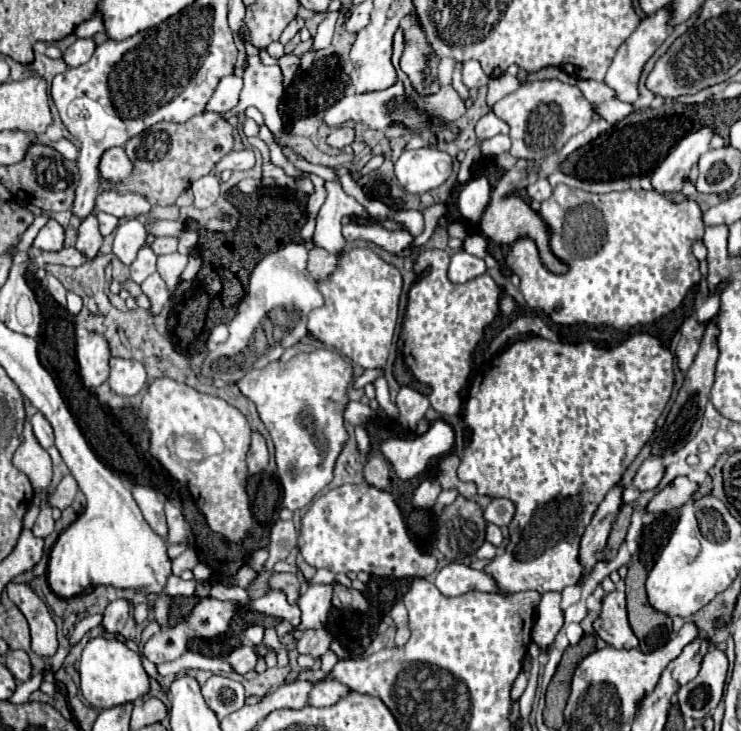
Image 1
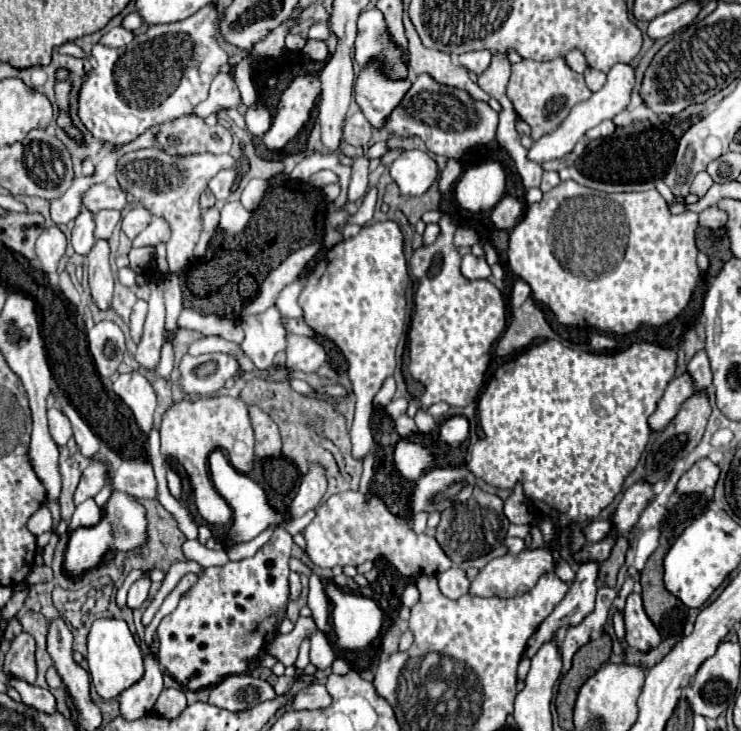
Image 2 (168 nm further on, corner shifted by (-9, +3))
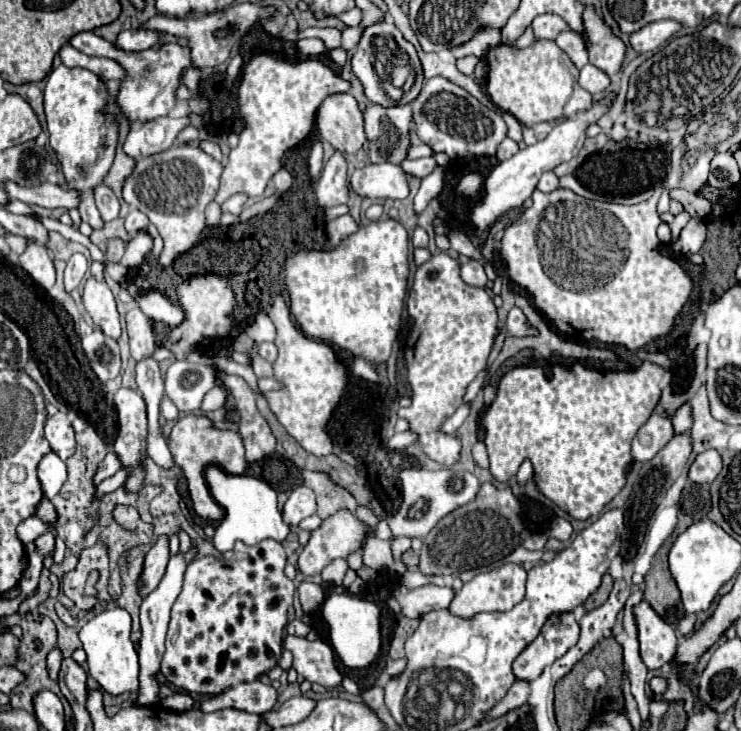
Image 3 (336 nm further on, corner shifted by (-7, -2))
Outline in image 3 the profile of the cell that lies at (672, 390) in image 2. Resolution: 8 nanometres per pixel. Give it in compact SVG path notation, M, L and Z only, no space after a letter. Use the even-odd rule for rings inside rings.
M655 410L633 440L635 462L649 462L671 438L673 438L671 420L663 420L663 416L659 416L659 410Z

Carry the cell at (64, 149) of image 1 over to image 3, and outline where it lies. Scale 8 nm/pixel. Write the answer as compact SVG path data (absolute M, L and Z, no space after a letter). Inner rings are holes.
M99 186L97 192L101 192L101 198L97 198L97 208L99 208L99 214L103 218L103 222L111 222L113 218L119 216L119 200L113 192L109 192L107 188Z

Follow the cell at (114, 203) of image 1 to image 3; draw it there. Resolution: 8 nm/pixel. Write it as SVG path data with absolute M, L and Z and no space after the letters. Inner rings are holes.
M13 180L3 182L3 188L7 190L9 198L13 200L21 200L29 206L43 206L43 208L77 208L79 204L79 194L71 192L69 188L61 188L49 182L43 182L39 186L27 188L27 186L19 186Z

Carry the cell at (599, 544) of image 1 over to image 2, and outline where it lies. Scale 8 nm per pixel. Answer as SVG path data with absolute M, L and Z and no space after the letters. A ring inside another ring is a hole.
M583 561L577 569L575 581L571 583L565 599L553 609L553 613L537 627L533 637L527 643L525 657L533 657L541 643L553 639L557 631L567 625L577 625L589 611L593 611L595 605L595 593L597 593L597 573L599 573L599 563L597 561Z

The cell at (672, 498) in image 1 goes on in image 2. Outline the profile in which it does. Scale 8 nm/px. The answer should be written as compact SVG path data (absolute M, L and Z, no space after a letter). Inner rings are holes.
M701 459L687 473L681 475L675 491L679 495L703 493L707 487L715 487L717 479L719 479L719 467L709 459Z

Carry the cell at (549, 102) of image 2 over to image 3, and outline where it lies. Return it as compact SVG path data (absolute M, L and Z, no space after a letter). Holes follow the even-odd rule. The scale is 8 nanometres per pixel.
M535 40L527 48L499 44L487 50L485 62L487 96L497 108L513 114L525 126L551 122L557 118L569 118L577 112L585 112L591 108L593 96L577 84L577 66L553 40Z

